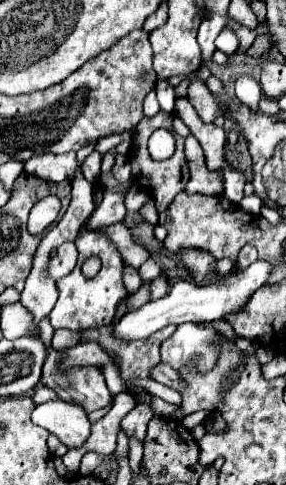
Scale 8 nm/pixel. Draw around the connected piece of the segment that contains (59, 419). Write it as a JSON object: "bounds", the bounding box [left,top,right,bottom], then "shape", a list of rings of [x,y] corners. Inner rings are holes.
{"bounds":[32,397,90,447],"shape":[[[60,397],[40,403],[32,413],[34,425],[54,433],[66,447],[80,447],[90,435],[90,421],[80,405],[66,403]]]}

